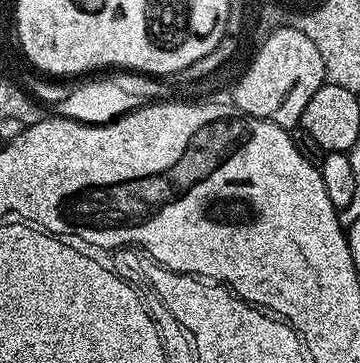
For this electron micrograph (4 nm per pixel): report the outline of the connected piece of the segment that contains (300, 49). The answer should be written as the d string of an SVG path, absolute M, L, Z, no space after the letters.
M292 27L272 31L257 47L260 48L252 64L245 69L244 76L237 81L232 91L231 102L244 115L265 119L285 129L295 128L306 105L310 105L310 97L314 97L314 93L318 93L318 89L326 82L322 56L306 33Z

